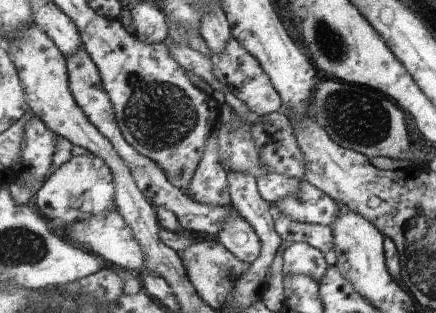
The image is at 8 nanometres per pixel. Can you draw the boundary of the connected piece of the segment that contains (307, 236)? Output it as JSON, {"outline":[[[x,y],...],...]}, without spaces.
{"outline":[[[270,203],[270,212],[274,219],[276,232],[284,242],[309,244],[324,255],[326,264],[334,266],[337,261],[334,234],[329,226],[318,223],[304,223],[282,214]]]}

